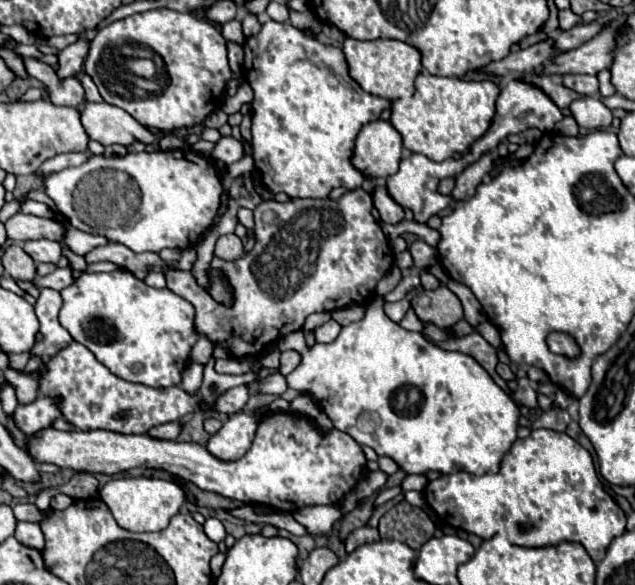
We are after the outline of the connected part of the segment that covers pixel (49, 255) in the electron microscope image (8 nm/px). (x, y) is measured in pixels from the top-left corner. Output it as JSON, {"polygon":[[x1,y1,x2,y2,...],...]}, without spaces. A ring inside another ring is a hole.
{"polygon":[[28,240,26,244,22,244,22,250,36,262,48,262,48,264,56,264,62,256,60,252,60,244,52,242,52,240]]}

